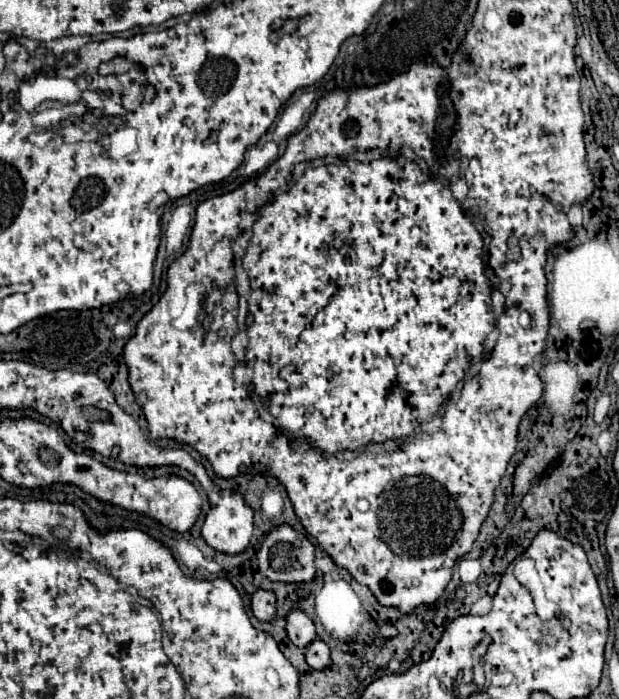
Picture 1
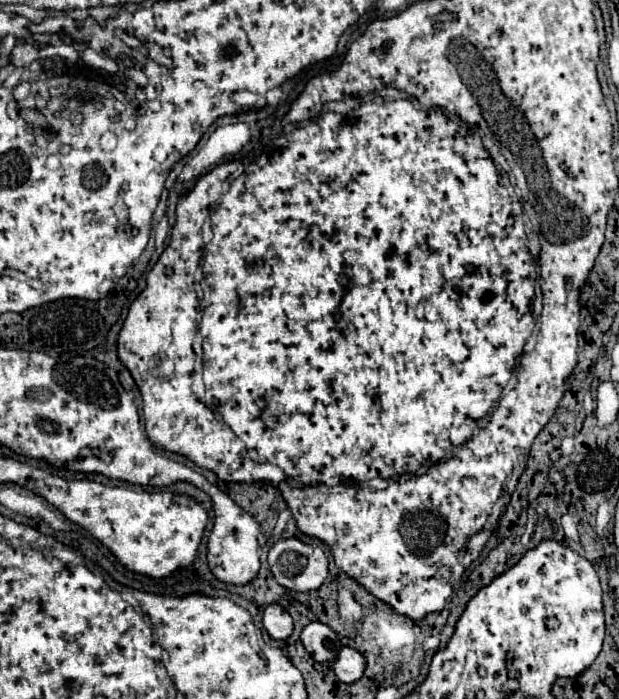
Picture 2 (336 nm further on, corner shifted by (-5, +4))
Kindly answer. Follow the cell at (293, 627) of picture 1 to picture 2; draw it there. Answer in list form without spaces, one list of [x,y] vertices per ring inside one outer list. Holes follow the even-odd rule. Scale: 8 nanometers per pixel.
[[[313,621],[301,631],[301,643],[309,651],[309,655],[323,663],[323,661],[333,661],[337,653],[337,635],[327,627],[325,623]]]

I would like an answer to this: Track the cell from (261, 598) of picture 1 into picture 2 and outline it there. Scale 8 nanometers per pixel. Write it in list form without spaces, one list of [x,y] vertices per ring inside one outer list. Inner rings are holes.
[[[271,603],[265,607],[263,615],[263,627],[273,639],[287,639],[293,631],[293,619],[291,615],[277,603]]]

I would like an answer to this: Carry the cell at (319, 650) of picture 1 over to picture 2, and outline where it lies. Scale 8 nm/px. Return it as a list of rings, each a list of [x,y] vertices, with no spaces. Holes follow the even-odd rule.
[[[341,647],[341,653],[337,653],[337,661],[333,661],[331,667],[343,683],[355,683],[363,675],[365,659],[359,651],[349,649],[349,647]]]

